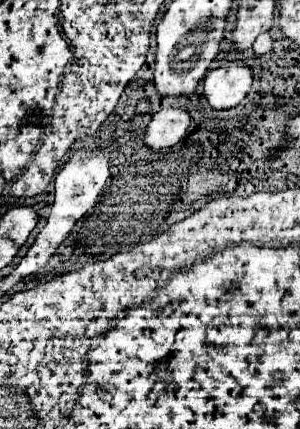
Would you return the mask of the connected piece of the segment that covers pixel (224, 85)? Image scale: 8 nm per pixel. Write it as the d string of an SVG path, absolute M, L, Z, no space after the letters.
M225 62L205 78L205 98L213 110L229 110L243 102L251 88L251 70L243 62Z

